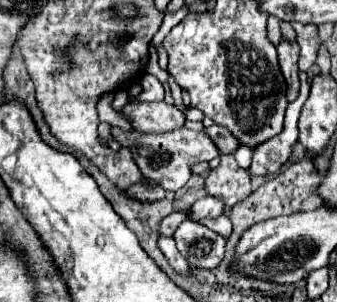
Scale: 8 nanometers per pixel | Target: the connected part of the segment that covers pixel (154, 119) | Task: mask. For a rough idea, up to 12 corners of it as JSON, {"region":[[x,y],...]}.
{"region":[[130,102],[122,114],[134,130],[166,134],[186,124],[166,102]]}

